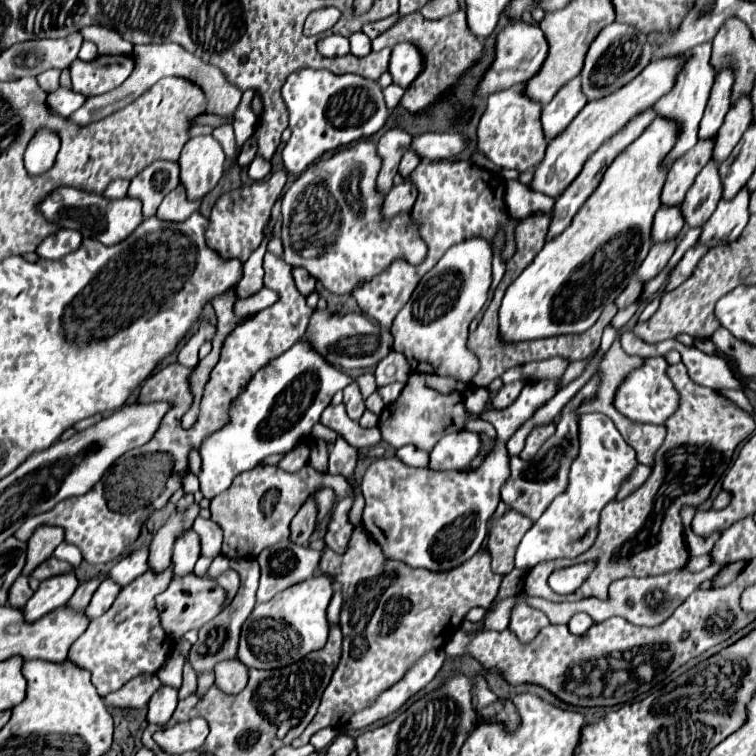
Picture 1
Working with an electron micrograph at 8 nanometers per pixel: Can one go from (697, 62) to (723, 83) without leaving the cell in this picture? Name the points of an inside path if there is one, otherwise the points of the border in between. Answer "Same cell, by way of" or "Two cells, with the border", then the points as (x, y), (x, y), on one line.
Two cells, with the border (698, 139), (700, 122), (703, 118), (705, 107), (709, 100), (709, 95), (711, 92), (711, 87), (713, 86), (716, 77), (716, 72)

